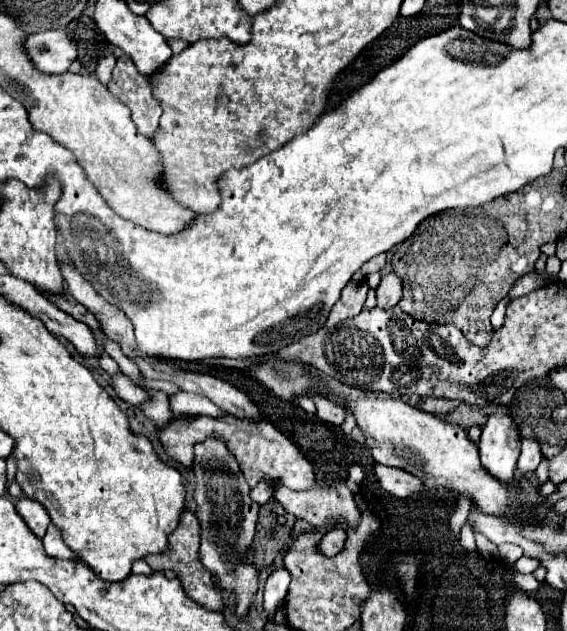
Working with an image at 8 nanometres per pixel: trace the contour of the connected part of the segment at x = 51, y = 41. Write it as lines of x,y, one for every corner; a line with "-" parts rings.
58,30
30,34
24,40
24,50
30,56
34,68
42,74
62,74
76,60
76,46

